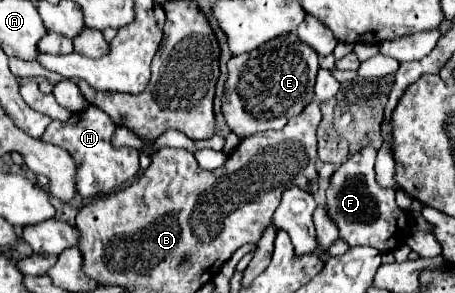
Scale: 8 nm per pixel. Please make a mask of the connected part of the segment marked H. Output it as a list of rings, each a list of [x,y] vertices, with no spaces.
[[[89,106],[87,110],[73,114],[67,122],[53,120],[41,138],[49,144],[63,146],[73,156],[75,166],[77,166],[77,174],[75,174],[77,186],[75,188],[83,198],[105,196],[113,188],[131,180],[139,172],[139,152],[129,150],[129,148],[113,150],[113,146],[111,146],[113,130],[115,130],[115,122],[111,122],[111,118],[107,114],[103,114],[103,110],[99,110],[97,106]]]

